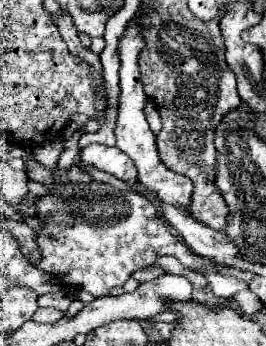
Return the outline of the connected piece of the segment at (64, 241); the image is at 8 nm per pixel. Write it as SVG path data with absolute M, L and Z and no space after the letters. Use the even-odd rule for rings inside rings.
M92 180L90 184L78 184L76 194L68 196L68 182L66 184L52 184L48 194L36 198L36 216L44 222L44 228L36 232L36 244L40 248L42 260L34 264L44 272L56 276L65 286L78 286L90 294L106 296L112 288L124 286L126 280L136 272L156 262L160 256L176 256L186 268L200 272L206 280L210 290L216 296L234 296L248 288L244 280L222 276L214 270L214 262L202 256L196 256L188 246L170 234L170 228L160 218L156 206L142 196L140 192L116 190L110 184ZM76 212L128 212L124 218L114 222L100 222L90 224Z

